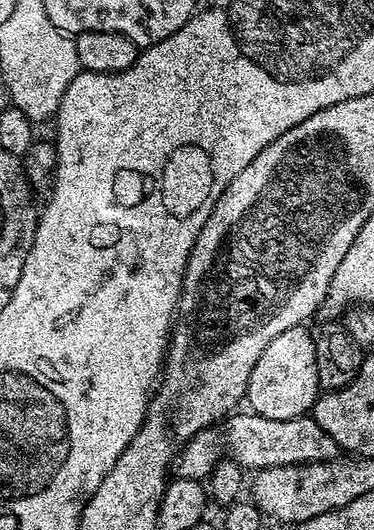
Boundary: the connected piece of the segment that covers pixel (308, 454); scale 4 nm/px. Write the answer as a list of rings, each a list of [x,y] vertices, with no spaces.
[[[233,414],[223,424],[227,458],[233,459],[239,467],[253,472],[264,471],[267,467],[299,467],[310,463],[326,463],[341,454],[334,437],[330,437],[330,433],[326,433],[311,414],[299,415],[290,421],[270,421],[270,417],[240,414]]]

